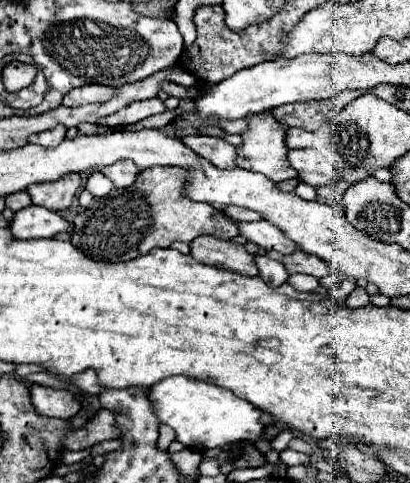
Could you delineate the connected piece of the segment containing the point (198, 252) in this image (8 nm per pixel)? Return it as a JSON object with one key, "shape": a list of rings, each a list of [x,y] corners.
{"shape":[[[198,236],[190,242],[190,254],[194,260],[206,266],[238,272],[242,276],[258,276],[254,256],[248,254],[242,244],[234,244],[232,240]]]}

